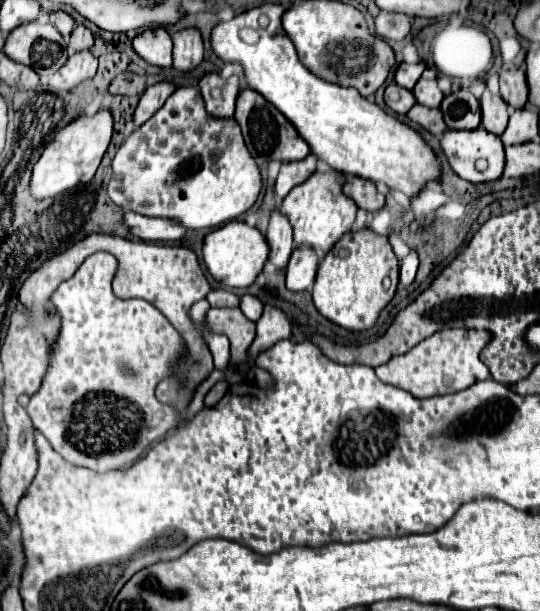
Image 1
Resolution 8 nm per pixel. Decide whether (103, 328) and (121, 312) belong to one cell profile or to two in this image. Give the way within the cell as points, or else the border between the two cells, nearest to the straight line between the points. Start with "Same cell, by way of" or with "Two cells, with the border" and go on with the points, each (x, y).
Same cell, by way of (116, 325)

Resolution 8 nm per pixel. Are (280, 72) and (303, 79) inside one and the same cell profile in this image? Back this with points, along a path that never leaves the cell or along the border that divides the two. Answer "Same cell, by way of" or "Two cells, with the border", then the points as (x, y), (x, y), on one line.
Same cell, by way of (302, 78)

